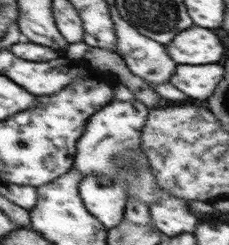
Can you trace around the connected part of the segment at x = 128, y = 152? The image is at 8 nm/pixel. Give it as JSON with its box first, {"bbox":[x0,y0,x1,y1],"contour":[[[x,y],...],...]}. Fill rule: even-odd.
{"bbox":[73,98,160,205],"contour":[[[135,98],[130,101],[111,100],[87,120],[84,132],[76,141],[73,167],[85,176],[111,176],[128,183],[128,197],[137,198],[147,205],[158,200],[160,185],[150,172],[148,157],[140,146],[142,127],[150,109]]]}

